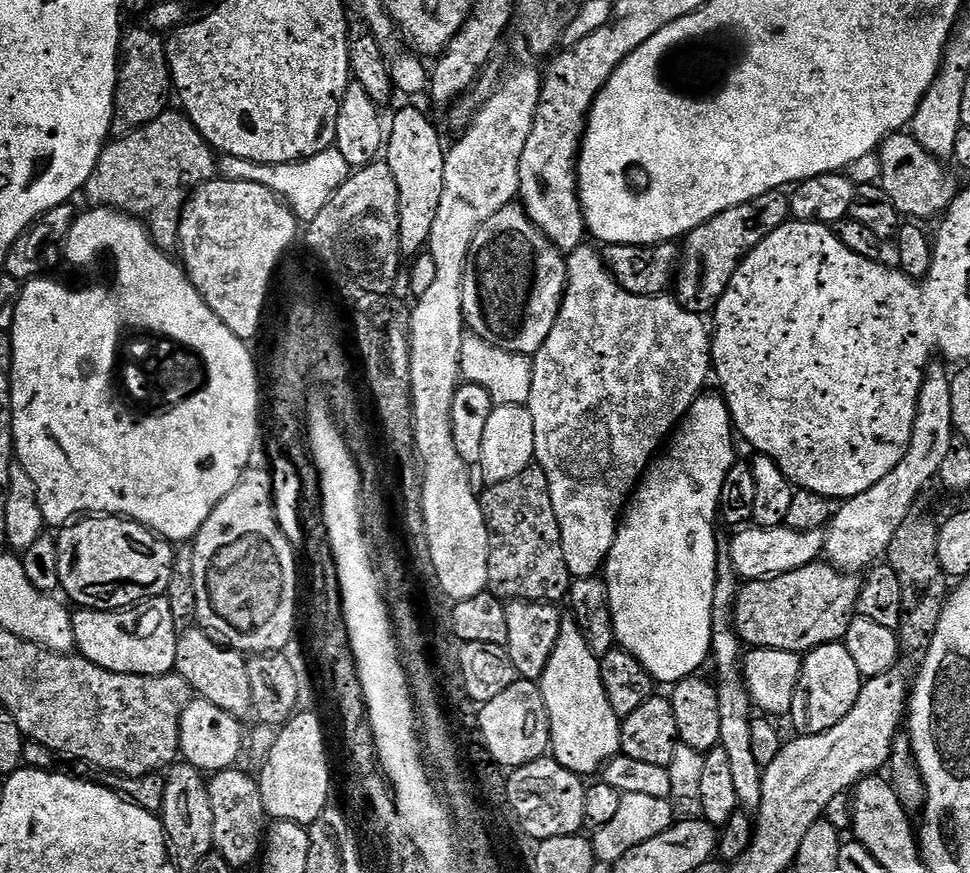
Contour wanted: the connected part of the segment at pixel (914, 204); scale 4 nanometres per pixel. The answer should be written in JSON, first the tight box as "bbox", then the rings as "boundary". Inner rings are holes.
{"bbox":[878,130,954,218],"boundary":[[[901,130],[887,136],[878,149],[878,155],[880,160],[878,183],[886,190],[890,202],[894,202],[901,217],[920,218],[916,216],[936,215],[939,217],[942,209],[952,203],[954,187],[952,188],[951,178],[944,176],[945,165],[929,154],[907,131]]]}

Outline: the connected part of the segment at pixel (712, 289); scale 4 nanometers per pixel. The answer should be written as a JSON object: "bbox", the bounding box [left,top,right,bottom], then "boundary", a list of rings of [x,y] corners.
{"bbox":[674,190,790,317],"boundary":[[[777,190],[767,192],[758,198],[754,198],[745,204],[734,206],[714,218],[710,218],[702,226],[698,226],[694,231],[688,233],[682,240],[682,251],[678,256],[678,267],[674,273],[674,299],[680,307],[690,310],[695,316],[707,317],[715,313],[716,304],[722,298],[730,278],[736,272],[740,261],[757,248],[760,243],[767,238],[778,226],[789,223],[790,220],[790,200],[783,191]]]}

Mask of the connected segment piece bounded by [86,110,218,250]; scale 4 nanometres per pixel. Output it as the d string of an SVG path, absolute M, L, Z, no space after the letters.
M180 110L166 111L154 122L131 129L121 140L115 140L104 145L90 174L86 185L87 203L115 208L133 218L152 216L150 235L156 246L165 250L175 249L180 214L186 199L184 184L195 190L205 180L217 175L218 160L213 149Z

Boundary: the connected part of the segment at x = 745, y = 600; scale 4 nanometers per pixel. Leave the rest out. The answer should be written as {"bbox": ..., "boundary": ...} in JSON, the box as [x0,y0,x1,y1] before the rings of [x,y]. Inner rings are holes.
{"bbox":[736,562,862,654],"boundary":[[[817,562],[807,564],[801,568],[795,568],[789,572],[779,572],[777,576],[769,576],[763,580],[750,580],[741,587],[739,594],[736,596],[736,632],[739,633],[741,641],[752,648],[773,648],[774,650],[790,650],[807,654],[819,644],[834,644],[843,641],[848,624],[857,615],[856,603],[860,597],[860,586],[862,580],[859,575],[850,572],[841,572],[835,564],[831,562]]]}

